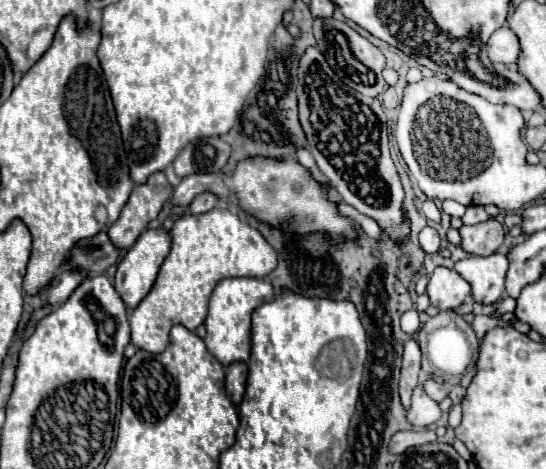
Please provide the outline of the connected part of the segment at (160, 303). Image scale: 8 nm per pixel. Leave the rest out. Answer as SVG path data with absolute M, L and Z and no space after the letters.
M213 208L205 214L187 214L173 224L171 236L171 252L165 258L151 292L129 314L131 342L151 354L159 354L167 348L171 326L183 324L185 328L195 330L203 324L209 296L219 280L231 276L263 278L277 266L277 254L261 232L227 208Z

